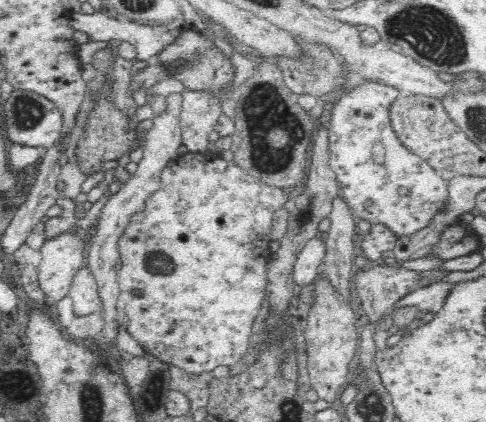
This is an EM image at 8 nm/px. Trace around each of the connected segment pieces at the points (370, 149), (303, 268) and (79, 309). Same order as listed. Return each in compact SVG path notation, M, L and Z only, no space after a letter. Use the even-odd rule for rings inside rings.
M353 80L352 83L347 86L346 92L341 96L340 100L334 104L332 112L330 112L330 120L327 124L329 140L329 153L330 153L330 166L334 169L339 184L340 196L348 204L351 212L354 214L357 220L363 219L370 223L386 223L386 226L390 227L396 235L399 237L408 237L426 225L430 225L433 216L437 210L442 208L443 202L447 197L447 175L433 169L423 158L420 158L417 154L414 154L408 147L402 144L402 141L398 139L398 135L393 130L393 124L391 123L390 108L392 108L396 98L401 96L400 92L390 86L382 86L375 82L361 80ZM400 189L408 191L408 194L401 194Z
M311 238L300 251L293 269L294 282L301 287L312 284L320 275L319 269L326 258L326 245L320 238Z
M86 265L74 277L68 295L73 299L75 316L101 313L104 308L98 283Z

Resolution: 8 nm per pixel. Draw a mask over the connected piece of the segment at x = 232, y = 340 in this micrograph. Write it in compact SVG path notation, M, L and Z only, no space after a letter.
M189 151L184 154L180 155L169 162L168 166L164 168L161 172L161 181L162 186L160 190L156 190L148 200L146 200L146 210L142 210L142 212L138 212L134 218L132 218L132 222L128 225L128 228L124 230L124 234L122 234L122 238L120 238L120 242L118 242L119 251L120 251L120 261L121 266L118 277L119 282L119 297L117 298L117 318L118 322L124 324L126 330L132 334L134 340L138 340L140 344L145 348L146 354L152 354L155 357L158 357L161 361L167 362L168 364L173 364L174 366L178 366L182 370L189 372L190 374L200 374L203 372L210 372L210 371L217 371L217 369L226 372L227 374L232 374L236 371L239 367L245 366L245 354L248 352L250 335L258 335L257 325L254 322L256 318L261 318L263 312L260 308L265 308L266 299L266 284L268 284L267 280L267 268L269 264L269 259L272 257L270 253L270 246L268 245L271 240L271 233L272 233L272 226L276 223L276 218L274 218L275 214L278 210L285 208L285 203L287 202L286 192L285 190L278 188L276 185L269 184L264 182L263 180L257 179L255 176L246 173L245 170L242 170L238 165L234 162L227 162L226 160L222 159L222 157L218 156L214 153L207 153L207 154L192 154Z

